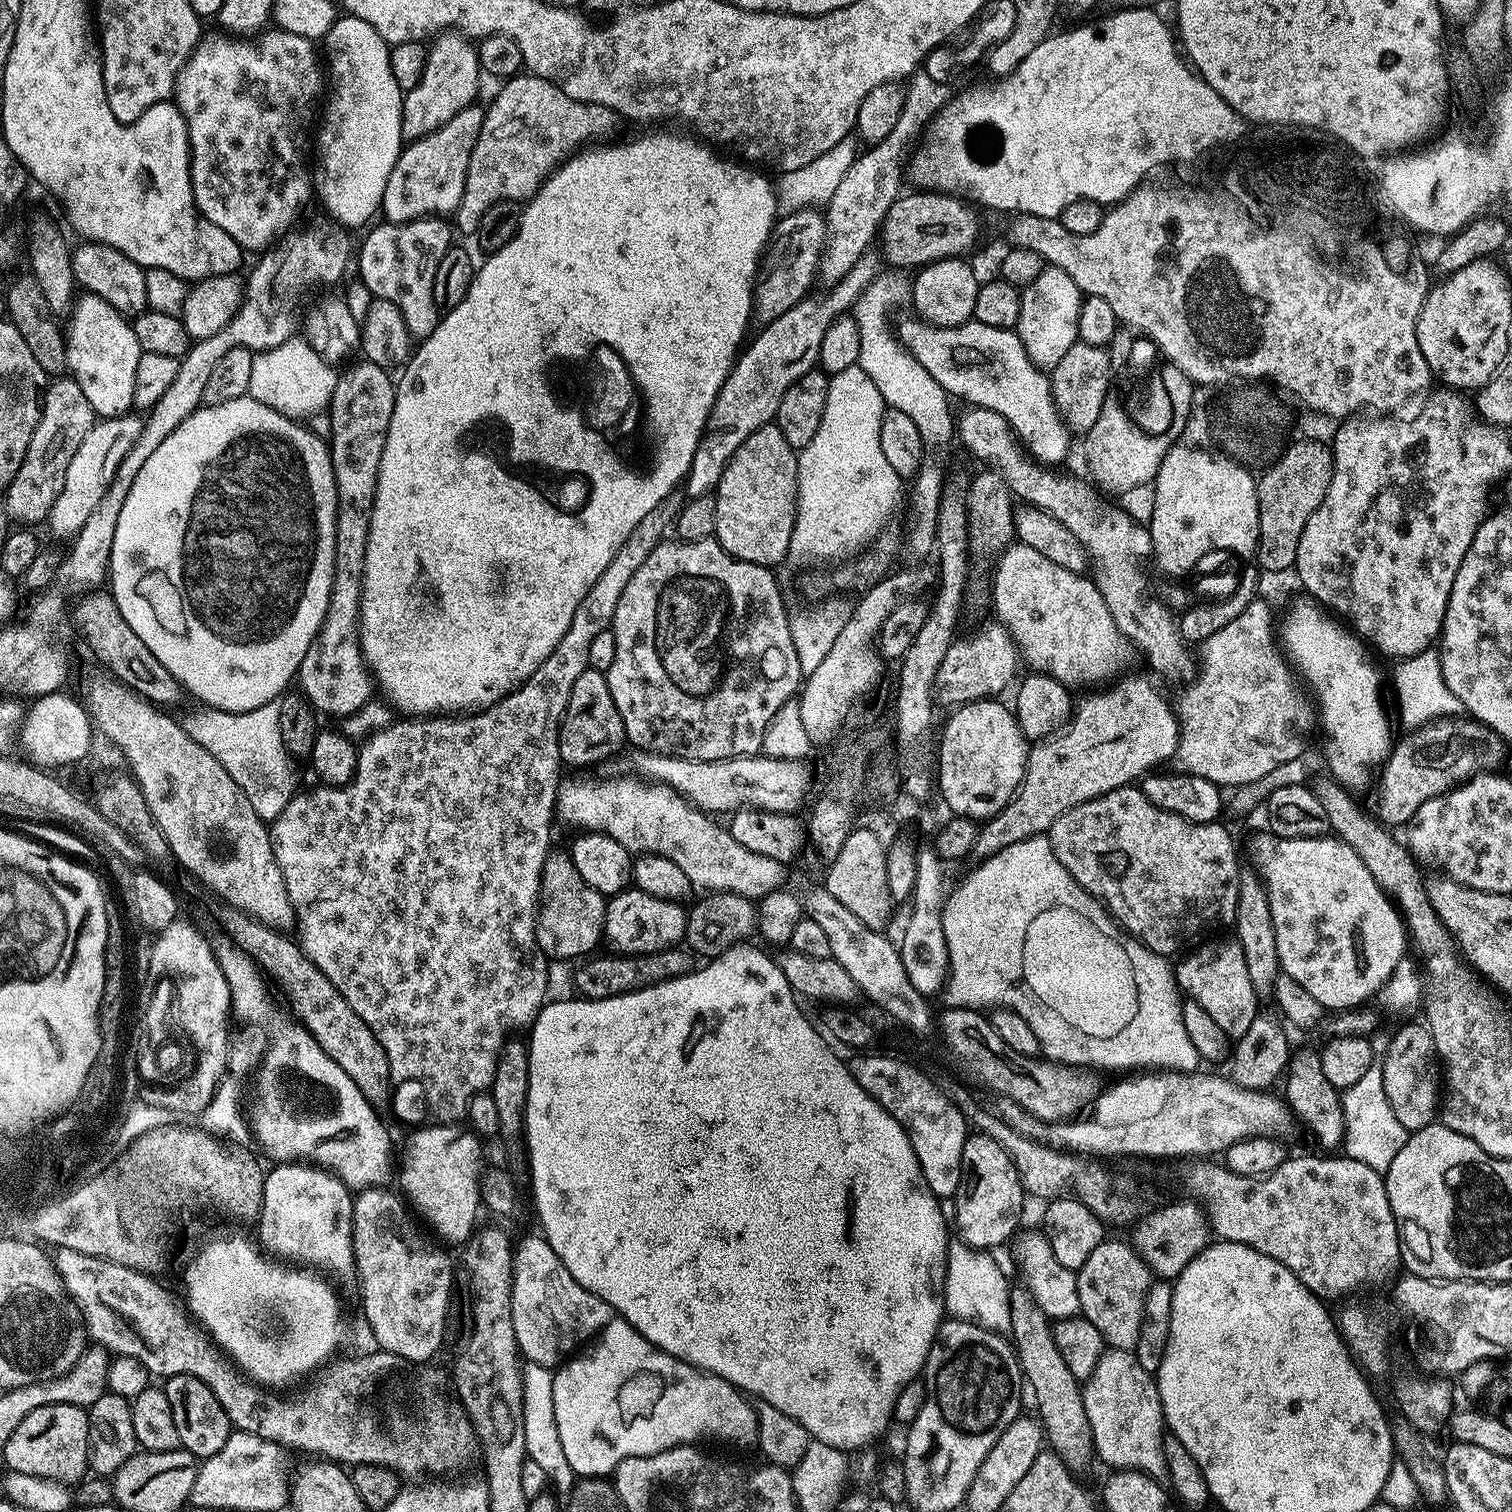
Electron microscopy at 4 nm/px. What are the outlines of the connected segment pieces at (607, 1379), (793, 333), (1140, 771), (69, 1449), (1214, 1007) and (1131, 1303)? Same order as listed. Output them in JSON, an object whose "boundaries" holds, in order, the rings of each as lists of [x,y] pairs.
{"boundaries":[[[[622,1318],[609,1320],[592,1346],[589,1352],[581,1351],[565,1359],[554,1372],[554,1422],[558,1422],[558,1439],[562,1441],[566,1462],[570,1462],[577,1477],[596,1478],[626,1458],[658,1454],[677,1446],[696,1446],[701,1443],[699,1440],[713,1440],[732,1448],[748,1448],[757,1443],[756,1410],[745,1393],[730,1382],[655,1348],[630,1322]]],[[[866,263],[856,264],[844,278],[824,292],[825,296],[818,300],[800,300],[793,308],[786,310],[786,314],[763,325],[759,329],[761,332],[753,338],[752,345],[737,355],[732,371],[716,396],[708,421],[704,423],[704,435],[698,442],[698,450],[694,450],[686,477],[689,497],[702,496],[715,489],[734,450],[738,450],[738,446],[742,446],[754,430],[773,423],[784,391],[794,386],[802,374],[817,367],[822,338],[830,322],[845,315],[855,305],[865,285],[874,278],[874,271]]],[[[1126,680],[1122,684],[1117,683],[1110,692],[1104,693],[1102,696],[1092,696],[1084,705],[1075,709],[1074,715],[1070,723],[1061,731],[1059,734],[1053,735],[1047,742],[1040,742],[1035,745],[1028,753],[1028,764],[1024,768],[1024,781],[1020,783],[1020,788],[1016,791],[1015,796],[1008,805],[1005,806],[997,816],[989,816],[987,820],[983,821],[979,825],[976,833],[976,841],[973,844],[970,856],[973,861],[979,862],[982,860],[989,860],[994,854],[998,854],[998,850],[1002,850],[1006,846],[1010,846],[1014,842],[1022,842],[1026,838],[1031,836],[1039,836],[1047,833],[1051,829],[1052,824],[1060,817],[1063,812],[1069,812],[1071,808],[1077,808],[1079,804],[1085,804],[1088,800],[1098,798],[1102,794],[1107,792],[1113,792],[1115,788],[1122,788],[1133,783],[1132,780],[1143,777],[1154,764],[1158,763],[1159,760],[1164,760],[1173,755],[1176,751],[1177,738],[1180,736],[1180,725],[1176,723],[1176,713],[1171,707],[1168,708],[1164,705],[1164,700],[1147,684],[1144,680]]],[[[47,1404],[30,1410],[10,1434],[2,1456],[11,1470],[56,1480],[62,1485],[74,1485],[75,1480],[82,1479],[84,1472],[89,1471],[87,1411],[73,1404]]],[[[1212,940],[1194,949],[1180,965],[1175,965],[1174,971],[1179,991],[1202,1006],[1230,1038],[1244,1036],[1250,1030],[1250,1022],[1258,1018],[1258,1001],[1254,986],[1250,986],[1250,970],[1246,970],[1246,954],[1242,954],[1239,940]]],[[[1105,1238],[1076,1272],[1079,1315],[1088,1320],[1094,1330],[1098,1330],[1105,1345],[1135,1349],[1140,1315],[1144,1312],[1144,1295],[1148,1292],[1149,1283],[1149,1270],[1135,1249],[1125,1241],[1123,1244],[1120,1240]]]]}

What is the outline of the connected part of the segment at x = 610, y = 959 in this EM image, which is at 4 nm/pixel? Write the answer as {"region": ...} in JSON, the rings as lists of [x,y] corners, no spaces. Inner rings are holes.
{"region":[[[684,946],[663,948],[660,952],[651,952],[641,956],[611,955],[597,955],[595,958],[592,958],[597,958],[597,960],[589,959],[587,961],[589,964],[577,974],[576,984],[584,991],[581,993],[585,997],[601,1000],[607,996],[621,996],[627,992],[637,992],[646,986],[654,986],[658,982],[682,978],[686,974],[696,971],[698,967],[696,953]]]}

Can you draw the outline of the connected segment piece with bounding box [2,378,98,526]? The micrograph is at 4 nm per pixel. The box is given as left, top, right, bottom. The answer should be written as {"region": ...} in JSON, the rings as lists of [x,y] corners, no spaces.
{"region":[[[56,378],[47,385],[42,396],[40,421],[34,430],[34,438],[26,450],[26,458],[14,474],[12,481],[6,485],[8,492],[2,497],[2,503],[8,512],[9,521],[20,526],[36,526],[34,524],[47,521],[52,513],[58,494],[64,485],[66,470],[70,467],[70,458],[82,446],[82,438],[90,434],[92,425],[98,417],[93,412],[90,402],[86,402],[86,394],[76,381],[71,378]]]}

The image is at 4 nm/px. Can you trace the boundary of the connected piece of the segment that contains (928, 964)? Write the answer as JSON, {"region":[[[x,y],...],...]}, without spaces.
{"region":[[[921,847],[916,854],[918,878],[914,882],[910,901],[912,913],[908,916],[908,925],[904,928],[904,937],[898,940],[898,947],[902,966],[906,966],[906,972],[914,990],[918,990],[925,998],[932,998],[936,991],[937,995],[945,987],[950,969],[948,967],[948,947],[944,937],[944,921],[938,911],[940,904],[938,898],[944,878],[944,872],[940,869],[942,860],[931,847],[928,848]]]}

